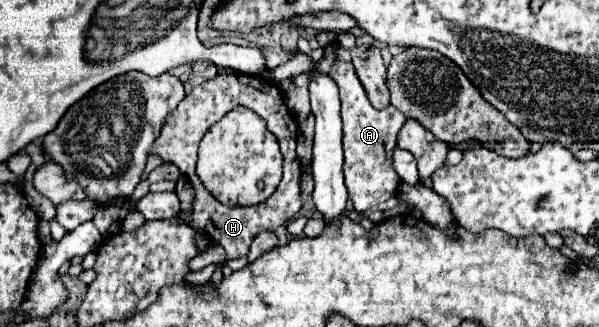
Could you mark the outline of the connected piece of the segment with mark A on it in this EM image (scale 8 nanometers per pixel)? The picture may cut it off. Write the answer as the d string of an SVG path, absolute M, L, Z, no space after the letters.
M337 59L329 77L337 83L341 93L341 119L343 119L343 151L345 151L345 185L349 191L349 199L355 205L357 213L365 213L367 209L387 201L399 189L401 177L395 173L391 163L391 151L397 143L397 133L405 123L405 115L397 111L393 105L385 109L375 109L365 95L361 81L355 75L351 63Z

